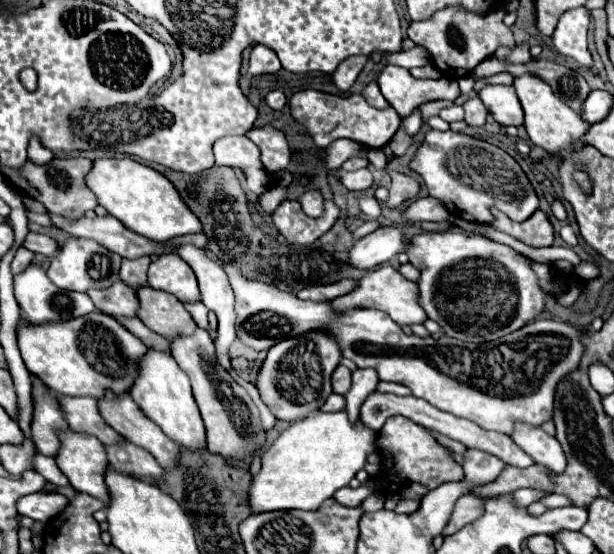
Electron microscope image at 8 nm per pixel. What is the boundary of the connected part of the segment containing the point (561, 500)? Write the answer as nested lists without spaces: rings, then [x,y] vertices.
[[[548,495],[548,497],[542,497],[538,503],[546,505],[548,509],[552,509],[552,507],[566,507],[566,505],[570,505],[570,501],[568,501],[566,497],[562,497],[562,495]]]

